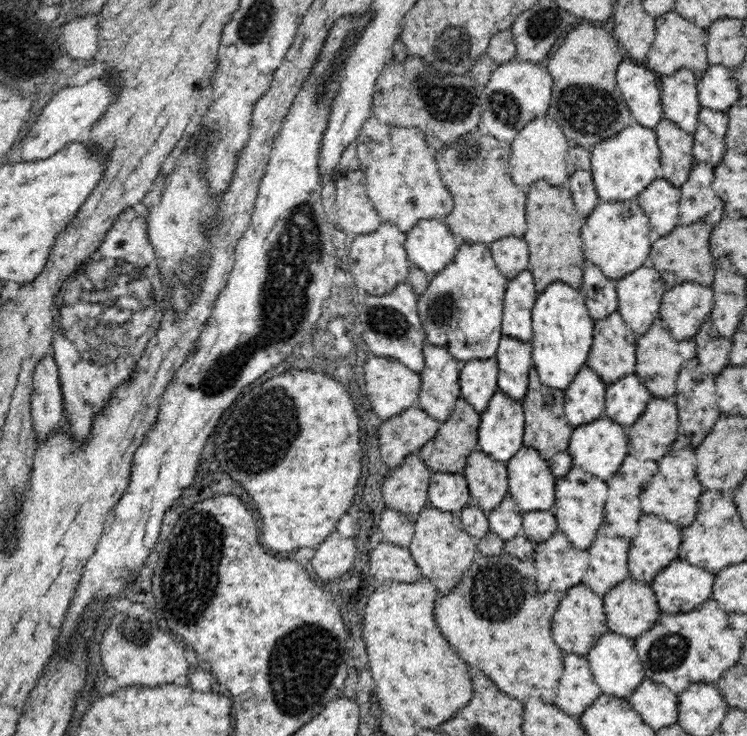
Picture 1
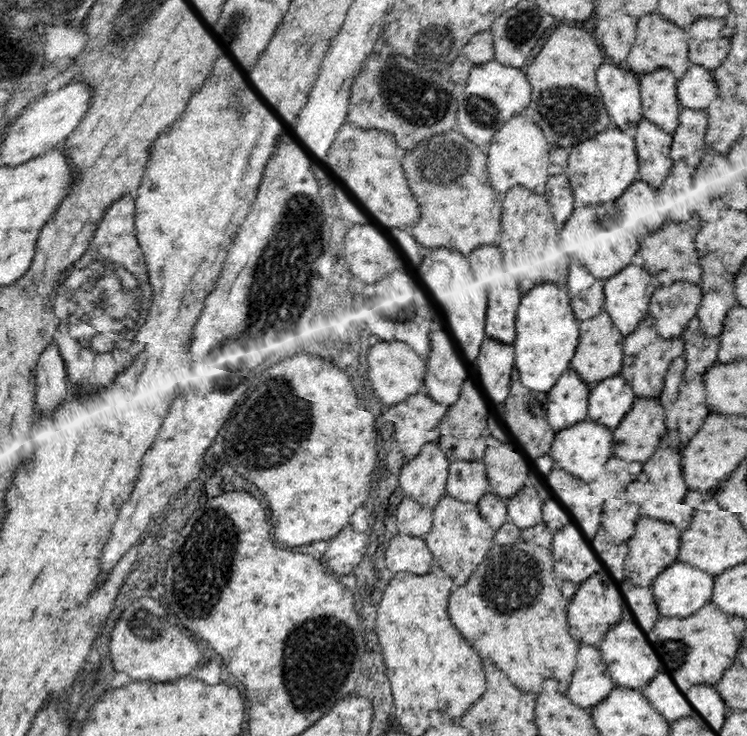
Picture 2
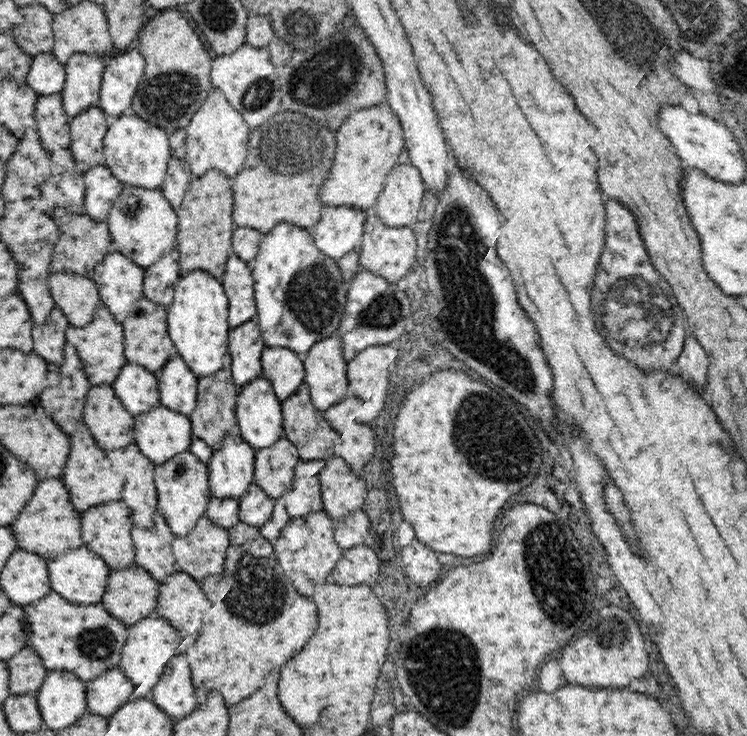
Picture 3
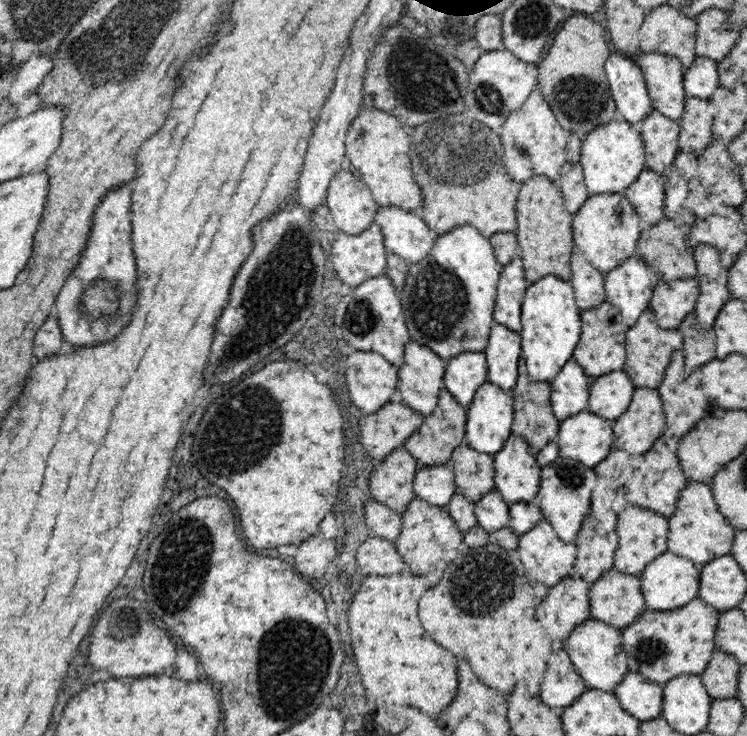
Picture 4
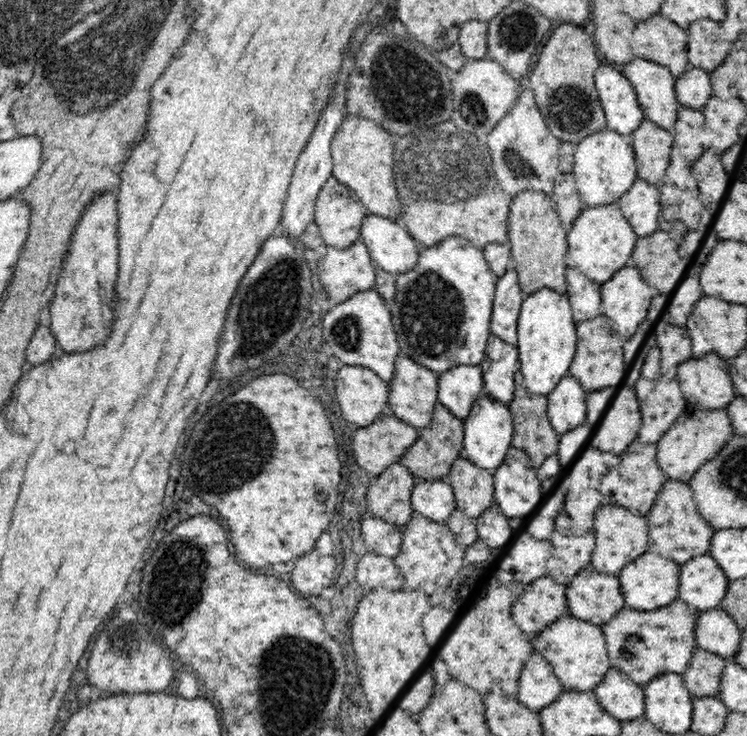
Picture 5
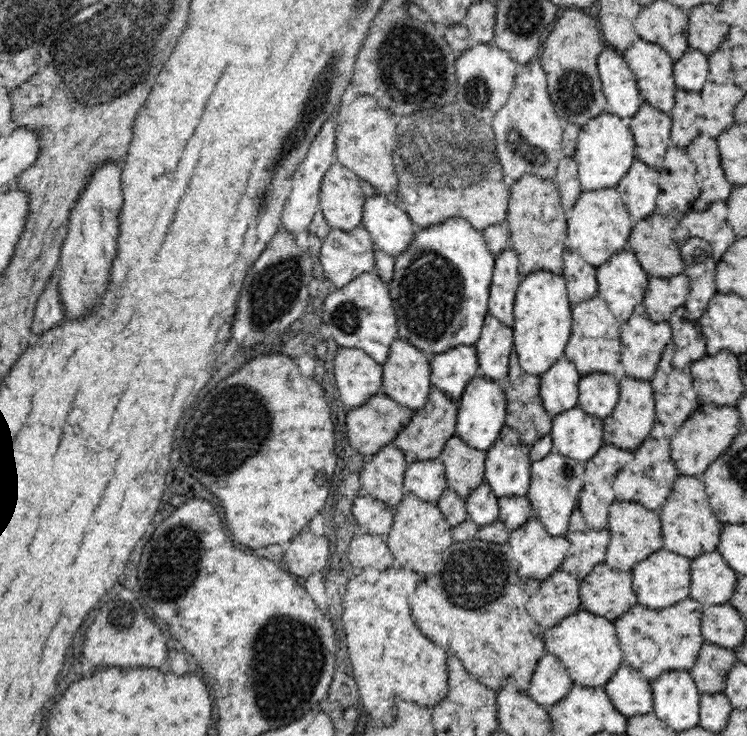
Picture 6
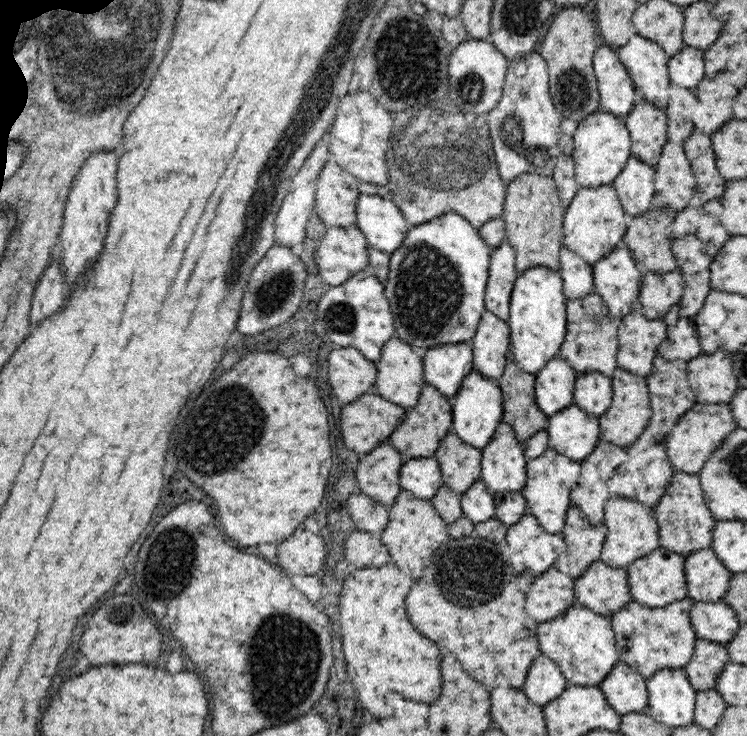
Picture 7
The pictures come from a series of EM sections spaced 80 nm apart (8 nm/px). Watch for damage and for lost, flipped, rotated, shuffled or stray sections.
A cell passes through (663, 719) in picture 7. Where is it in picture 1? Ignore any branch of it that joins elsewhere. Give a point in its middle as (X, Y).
(701, 711)

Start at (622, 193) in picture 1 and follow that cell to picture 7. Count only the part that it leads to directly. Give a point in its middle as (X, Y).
(602, 148)

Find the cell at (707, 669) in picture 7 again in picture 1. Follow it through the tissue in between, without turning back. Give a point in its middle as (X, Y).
(740, 686)

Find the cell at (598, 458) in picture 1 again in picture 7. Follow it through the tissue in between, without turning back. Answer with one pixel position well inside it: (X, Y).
(574, 433)

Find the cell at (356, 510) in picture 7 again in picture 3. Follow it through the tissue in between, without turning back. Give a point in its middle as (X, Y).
(351, 532)

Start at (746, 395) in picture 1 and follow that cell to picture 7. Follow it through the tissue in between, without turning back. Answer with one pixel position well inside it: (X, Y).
(712, 376)

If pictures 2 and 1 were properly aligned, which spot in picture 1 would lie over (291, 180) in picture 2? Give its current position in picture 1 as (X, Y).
(291, 189)

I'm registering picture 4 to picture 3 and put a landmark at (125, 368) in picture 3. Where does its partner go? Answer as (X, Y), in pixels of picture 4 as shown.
(627, 375)

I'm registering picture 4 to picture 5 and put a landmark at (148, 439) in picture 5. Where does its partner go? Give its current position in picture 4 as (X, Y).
(153, 421)

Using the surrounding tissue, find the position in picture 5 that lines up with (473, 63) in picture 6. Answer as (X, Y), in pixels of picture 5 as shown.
(463, 76)

